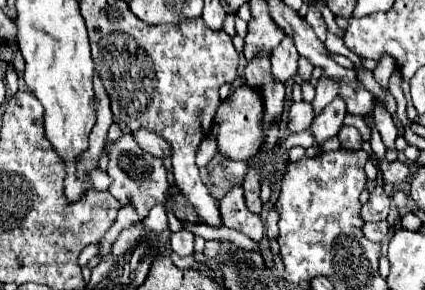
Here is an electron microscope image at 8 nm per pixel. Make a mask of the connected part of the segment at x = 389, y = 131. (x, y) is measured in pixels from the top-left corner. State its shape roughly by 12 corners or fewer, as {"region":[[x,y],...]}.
{"region":[[376,99],[372,115],[384,145],[394,147],[398,137],[390,113]]}

